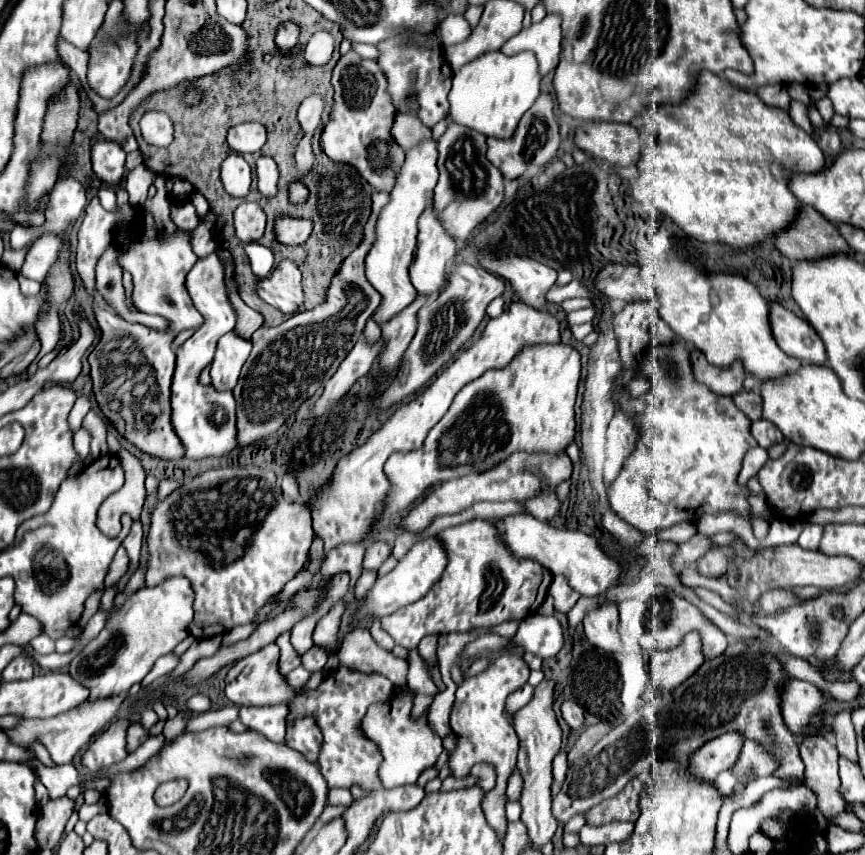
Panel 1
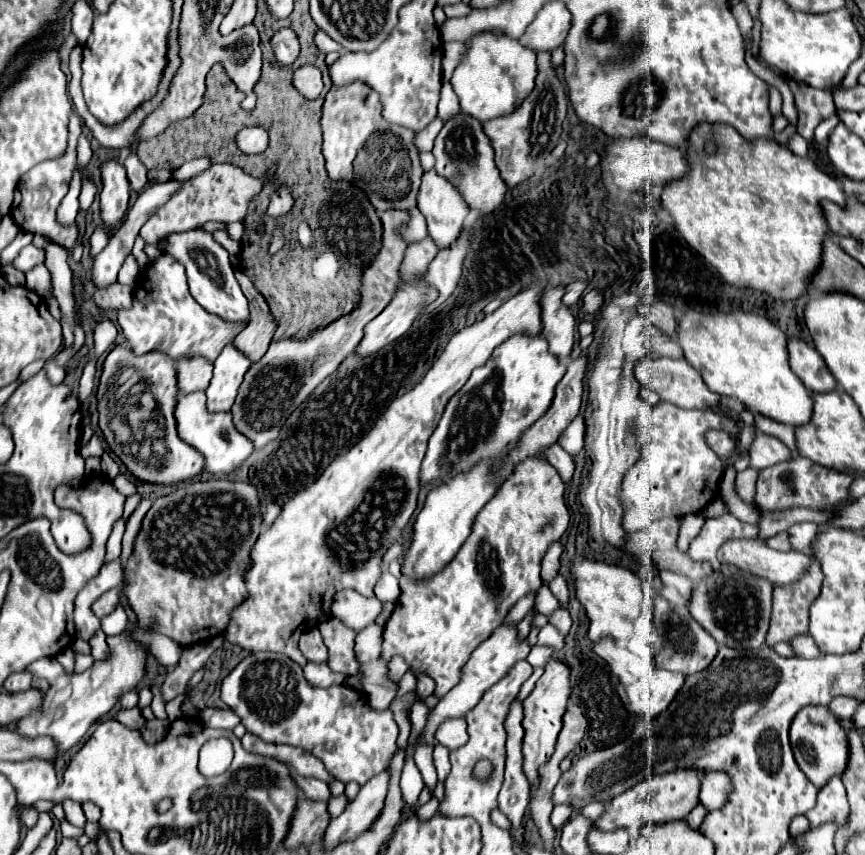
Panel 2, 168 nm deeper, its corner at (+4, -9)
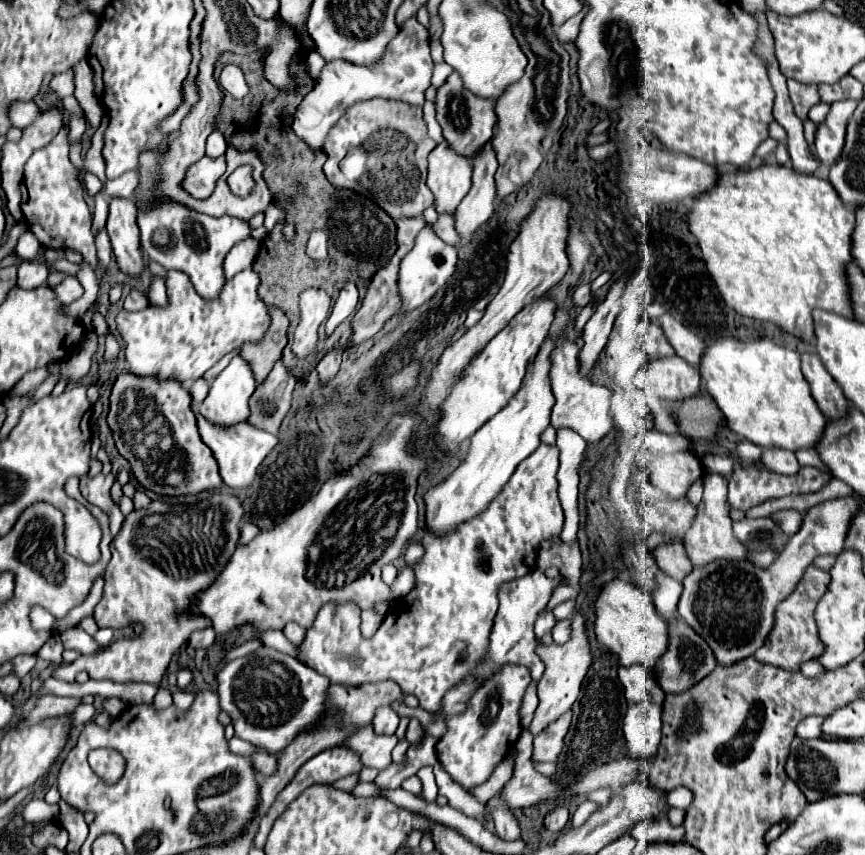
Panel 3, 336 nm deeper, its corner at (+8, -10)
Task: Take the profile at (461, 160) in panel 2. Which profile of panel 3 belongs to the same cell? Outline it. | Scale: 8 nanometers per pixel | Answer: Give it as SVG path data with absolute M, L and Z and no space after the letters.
M456 72L446 80L446 84L442 88L438 88L436 112L438 112L436 118L438 118L438 124L442 126L444 140L448 142L448 146L454 152L464 156L466 160L474 160L476 154L484 148L484 144L490 142L494 136L494 124L496 124L494 102L472 96L472 92L468 92L460 84L460 76L456 76Z

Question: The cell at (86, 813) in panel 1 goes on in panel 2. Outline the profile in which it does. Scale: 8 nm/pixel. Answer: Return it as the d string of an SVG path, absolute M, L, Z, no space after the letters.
M66 799L66 801L62 803L62 807L64 807L64 815L66 815L66 821L70 821L70 823L76 827L85 826L85 814L82 813L82 807L80 807L76 801L70 801L70 799Z

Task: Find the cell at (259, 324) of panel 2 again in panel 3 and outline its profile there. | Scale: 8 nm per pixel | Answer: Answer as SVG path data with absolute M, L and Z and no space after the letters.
M268 306L270 314L270 328L258 342L246 342L240 346L240 356L250 364L254 378L260 382L264 376L272 370L272 364L280 358L282 348L286 346L286 328L288 328L288 318L286 314L276 308Z

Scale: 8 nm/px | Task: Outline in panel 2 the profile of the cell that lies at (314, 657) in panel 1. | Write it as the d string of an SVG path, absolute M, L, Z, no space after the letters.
M316 627L304 631L304 635L300 637L300 651L304 653L304 657L308 661L316 661L316 663L328 661L328 651L326 651L320 631Z

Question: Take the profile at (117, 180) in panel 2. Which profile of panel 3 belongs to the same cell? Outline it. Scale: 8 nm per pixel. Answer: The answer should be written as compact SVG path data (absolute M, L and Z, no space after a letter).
M112 198L108 206L106 230L112 242L112 252L122 272L140 274L144 258L140 250L140 230L136 228L138 210L132 200Z

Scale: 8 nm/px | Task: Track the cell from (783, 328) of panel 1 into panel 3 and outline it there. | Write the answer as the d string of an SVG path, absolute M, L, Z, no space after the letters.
M802 354L802 372L806 382L810 384L812 396L820 410L828 418L842 418L848 410L848 400L844 398L836 380L826 372L818 354Z

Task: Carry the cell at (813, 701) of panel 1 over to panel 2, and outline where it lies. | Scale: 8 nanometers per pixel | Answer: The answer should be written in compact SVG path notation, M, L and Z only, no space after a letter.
M804 707L790 725L790 743L798 767L816 787L824 787L832 775L842 777L844 767L848 767L848 737L828 707Z

